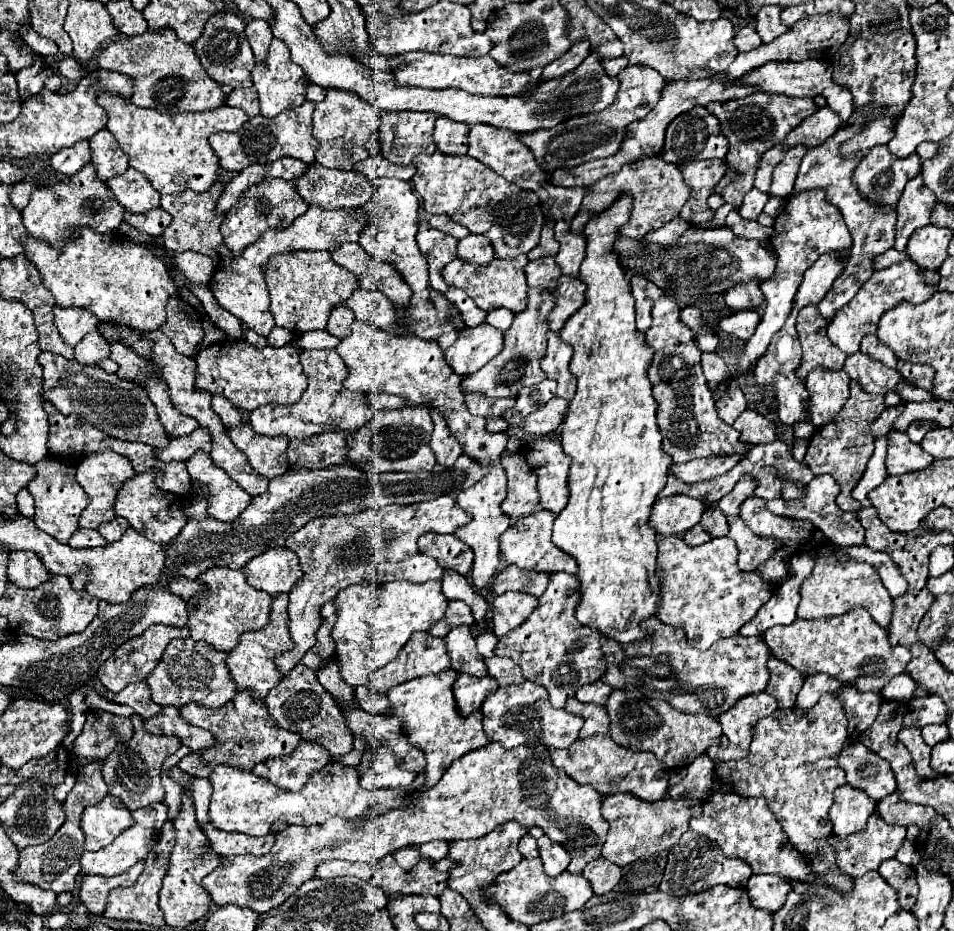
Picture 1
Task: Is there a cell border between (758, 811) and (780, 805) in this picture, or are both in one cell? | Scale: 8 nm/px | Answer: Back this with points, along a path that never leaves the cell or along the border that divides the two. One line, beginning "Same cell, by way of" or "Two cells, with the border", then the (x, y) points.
Two cells, with the border (713, 792), (735, 792), (738, 796), (744, 796), (744, 798), (765, 798), (768, 808), (773, 812), (782, 830), (788, 835), (794, 848), (804, 855)

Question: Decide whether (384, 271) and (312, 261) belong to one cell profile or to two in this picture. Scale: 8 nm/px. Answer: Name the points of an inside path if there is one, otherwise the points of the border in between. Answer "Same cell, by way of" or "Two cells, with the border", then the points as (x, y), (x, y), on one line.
Two cells, with the border (330, 253), (336, 264), (349, 270), (356, 276), (360, 287)

